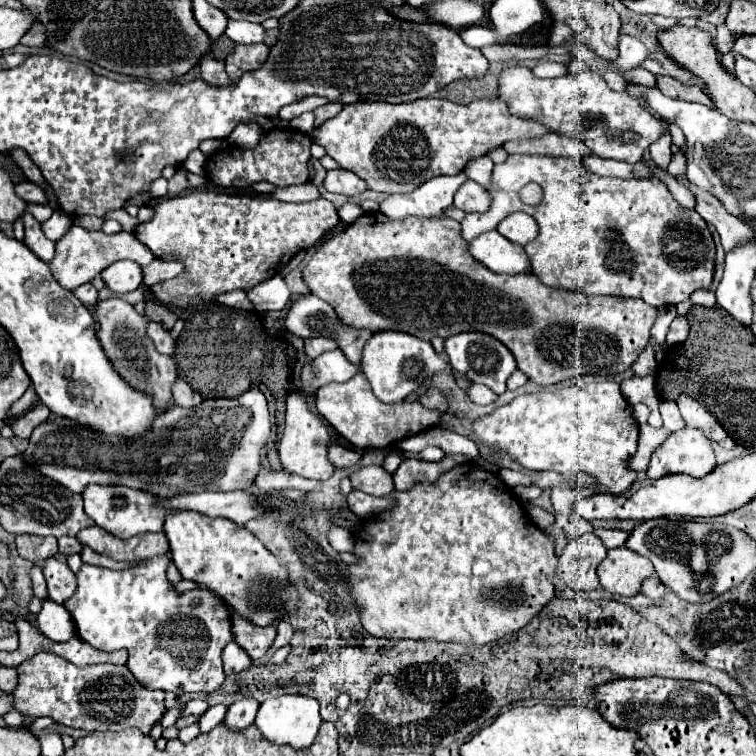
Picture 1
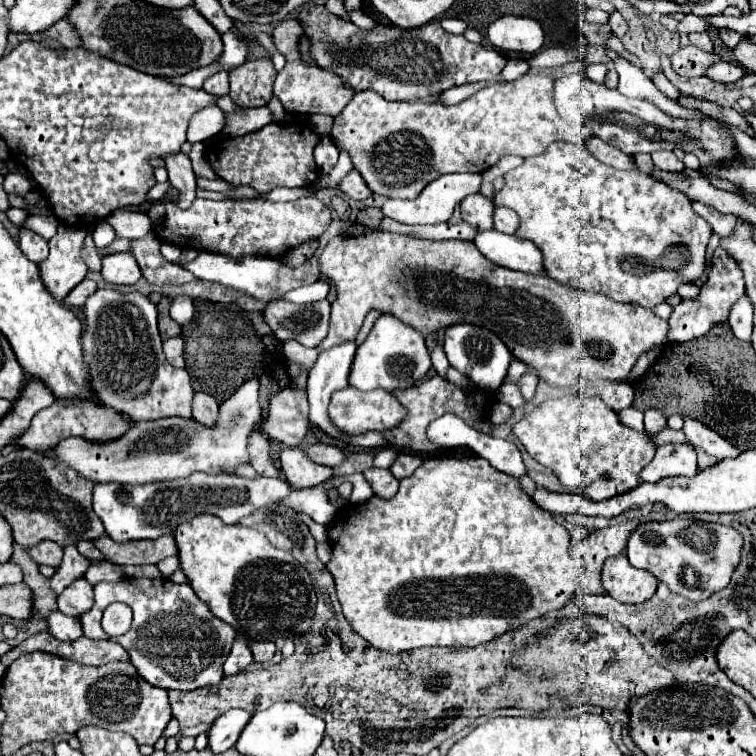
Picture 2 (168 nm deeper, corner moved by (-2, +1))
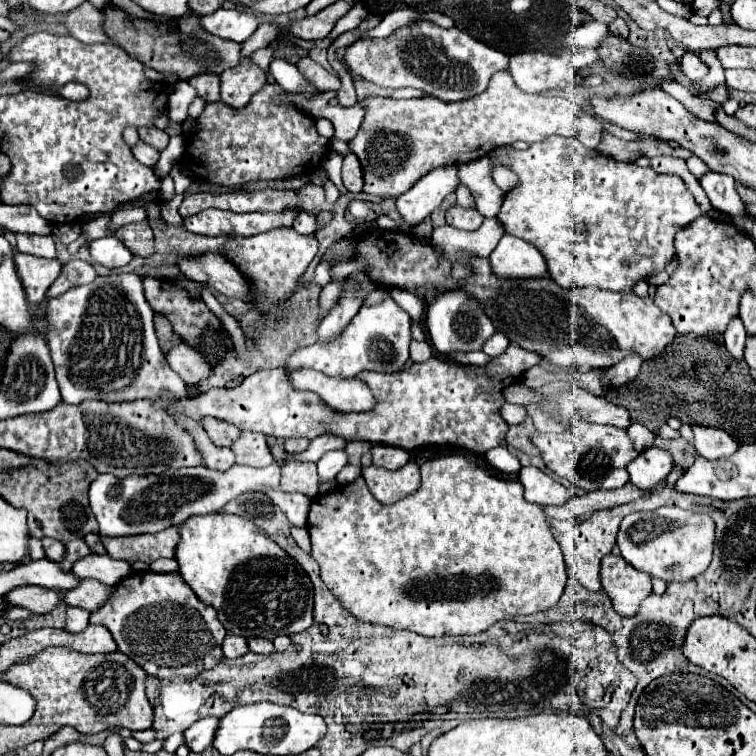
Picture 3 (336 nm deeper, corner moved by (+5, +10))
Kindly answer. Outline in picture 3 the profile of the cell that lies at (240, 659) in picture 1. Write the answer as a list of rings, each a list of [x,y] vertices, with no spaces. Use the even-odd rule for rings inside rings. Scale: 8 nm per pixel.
[[[228,633],[228,635],[226,635],[222,649],[224,649],[224,657],[226,657],[226,659],[236,659],[236,657],[246,655],[246,653],[250,651],[246,639],[242,639],[240,635],[234,635],[234,633]]]

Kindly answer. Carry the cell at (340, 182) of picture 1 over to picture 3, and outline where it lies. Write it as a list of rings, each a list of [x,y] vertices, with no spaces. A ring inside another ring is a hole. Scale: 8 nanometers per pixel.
[[[348,153],[344,157],[344,163],[342,163],[342,181],[344,181],[348,191],[352,191],[352,193],[360,193],[362,191],[362,185],[364,185],[362,167],[360,167],[360,161],[358,161],[358,157],[354,153]]]

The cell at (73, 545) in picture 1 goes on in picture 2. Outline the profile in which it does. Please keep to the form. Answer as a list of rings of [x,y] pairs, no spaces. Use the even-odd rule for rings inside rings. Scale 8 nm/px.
[[[77,542],[77,550],[79,550],[79,554],[81,556],[85,556],[85,558],[89,558],[89,560],[103,560],[103,554],[95,548],[95,544],[93,542]]]

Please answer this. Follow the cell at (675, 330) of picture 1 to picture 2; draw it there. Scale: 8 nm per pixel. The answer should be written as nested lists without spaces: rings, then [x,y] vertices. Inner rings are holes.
[[[717,248],[713,256],[713,268],[709,272],[709,280],[701,288],[697,298],[685,298],[679,306],[675,306],[671,318],[669,318],[669,342],[689,342],[693,338],[699,338],[709,332],[709,328],[717,322],[725,322],[729,316],[729,308],[733,302],[743,294],[743,274],[737,262],[723,250]]]

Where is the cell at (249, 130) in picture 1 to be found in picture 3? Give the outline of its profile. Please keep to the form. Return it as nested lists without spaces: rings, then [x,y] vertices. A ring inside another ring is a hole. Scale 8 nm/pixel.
[[[184,81],[174,83],[174,87],[168,95],[168,117],[170,117],[170,121],[184,123],[188,119],[188,105],[192,103],[194,97],[196,97],[196,93],[188,83],[184,83]]]

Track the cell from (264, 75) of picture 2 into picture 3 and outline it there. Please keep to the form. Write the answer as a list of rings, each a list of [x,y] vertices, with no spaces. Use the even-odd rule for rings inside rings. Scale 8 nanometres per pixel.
[[[242,59],[242,63],[234,69],[228,69],[220,77],[222,81],[222,103],[226,103],[232,109],[246,107],[254,93],[260,91],[260,87],[266,83],[264,71],[250,63],[248,59]]]

